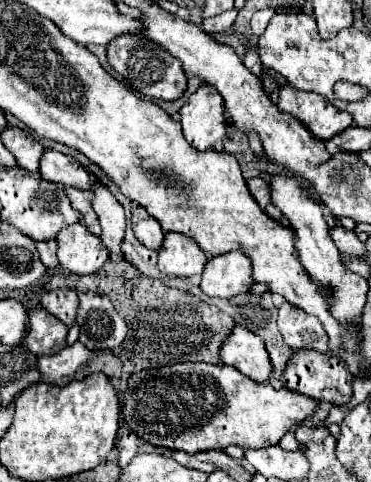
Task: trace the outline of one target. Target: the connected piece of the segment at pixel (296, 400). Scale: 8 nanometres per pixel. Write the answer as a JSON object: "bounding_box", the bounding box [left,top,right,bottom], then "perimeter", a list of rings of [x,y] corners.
{"bounding_box":[124,363,320,453],"perimeter":[[[176,363],[160,369],[142,371],[128,379],[128,387],[124,391],[124,423],[136,435],[144,437],[152,445],[180,449],[186,453],[206,451],[206,449],[226,449],[228,445],[238,445],[242,449],[262,449],[278,445],[288,431],[298,427],[304,419],[312,417],[318,405],[320,403],[312,397],[290,391],[286,387],[276,389],[268,381],[258,383],[230,365]]]}

